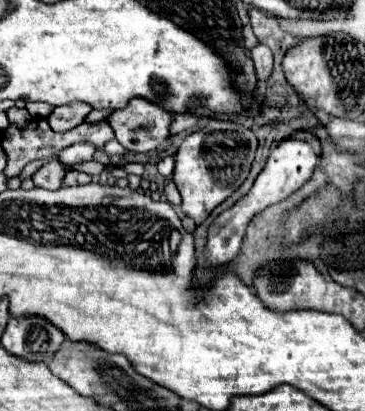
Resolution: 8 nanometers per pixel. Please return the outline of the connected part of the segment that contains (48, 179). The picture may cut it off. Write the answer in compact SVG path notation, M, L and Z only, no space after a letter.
M47 163L43 165L35 175L33 175L33 183L37 187L43 187L43 189L49 189L49 191L57 191L61 189L63 185L63 177L65 177L67 169L61 165L61 163Z

